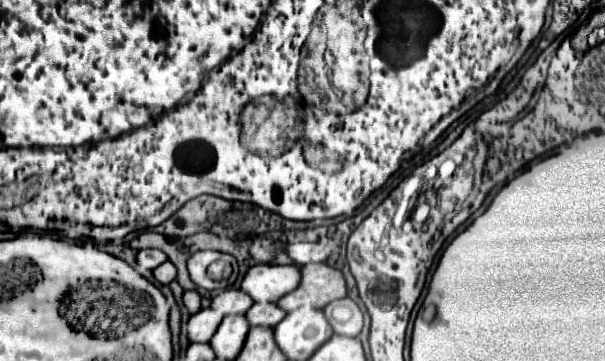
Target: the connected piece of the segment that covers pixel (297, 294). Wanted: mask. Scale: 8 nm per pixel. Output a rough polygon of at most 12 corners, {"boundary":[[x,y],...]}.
{"boundary":[[327,264],[301,266],[299,286],[277,300],[291,312],[325,308],[347,296],[345,278]]}

